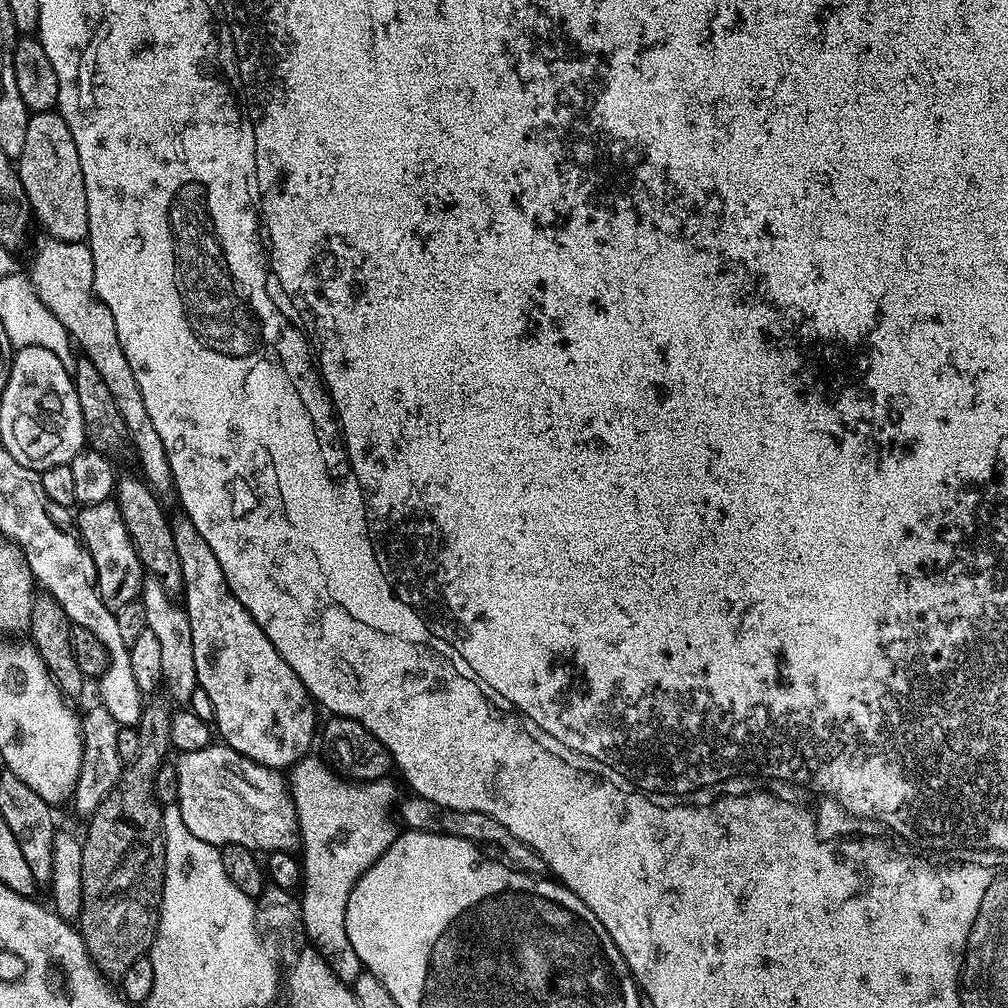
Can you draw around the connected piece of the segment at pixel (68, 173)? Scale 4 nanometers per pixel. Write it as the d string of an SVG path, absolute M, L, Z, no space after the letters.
M59 111L34 112L28 117L26 126L26 146L18 153L18 171L28 206L33 217L47 235L62 242L84 242L88 238L88 211L86 210L86 182L82 178L82 165L78 163L78 146L74 146L74 134L66 126Z

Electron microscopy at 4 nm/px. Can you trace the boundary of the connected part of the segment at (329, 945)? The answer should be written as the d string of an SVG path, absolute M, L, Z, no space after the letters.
M305 840L300 844L300 850L304 852L303 894L300 894L304 930L311 938L316 952L334 970L335 976L340 981L351 984L360 976L364 967L358 954L354 954L354 946L346 934L346 902L349 901L349 895L360 876L344 872L344 852L316 852L316 840Z

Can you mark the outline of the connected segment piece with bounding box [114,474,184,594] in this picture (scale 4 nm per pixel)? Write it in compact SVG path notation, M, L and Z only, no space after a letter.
M121 475L116 481L114 502L126 524L130 534L130 542L140 559L141 569L157 576L168 589L169 593L176 594L184 587L182 582L182 562L178 562L178 550L174 550L173 521L164 514L161 497L157 496L139 475Z

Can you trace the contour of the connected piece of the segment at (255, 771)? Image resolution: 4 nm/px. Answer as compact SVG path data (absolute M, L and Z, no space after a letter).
M213 742L207 748L182 752L175 757L174 767L177 776L176 805L182 814L182 822L186 822L186 830L194 834L194 838L202 838L202 842L210 842L217 846L237 844L253 850L288 850L298 836L296 807L292 801L289 785L279 771L267 768L242 754L223 742Z

